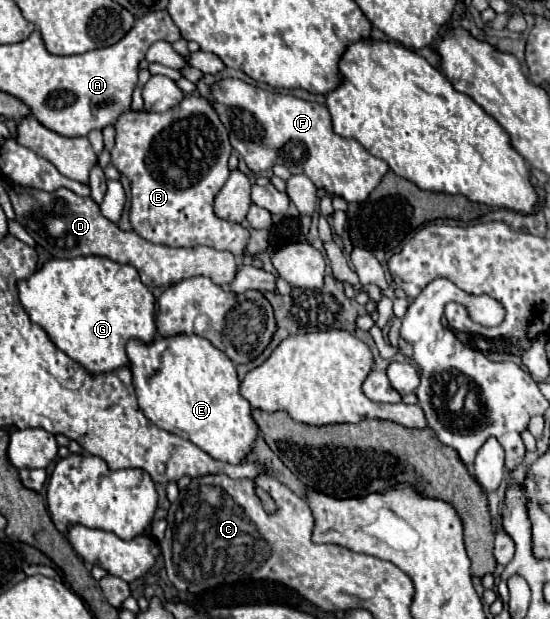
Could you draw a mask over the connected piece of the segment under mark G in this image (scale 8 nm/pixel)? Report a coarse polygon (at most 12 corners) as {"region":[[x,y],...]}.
{"region":[[51,258],[19,280],[29,318],[91,374],[153,342],[133,266]]}

